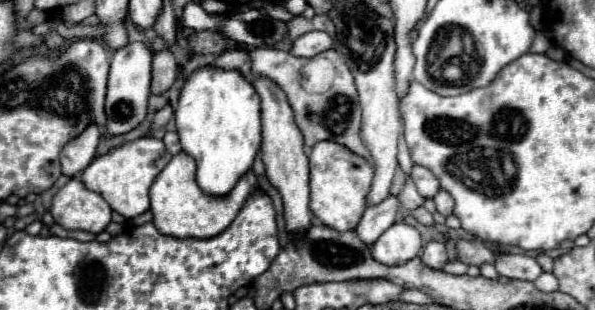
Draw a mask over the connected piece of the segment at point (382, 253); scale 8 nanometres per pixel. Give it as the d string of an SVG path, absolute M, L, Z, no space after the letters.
M404 222L392 224L372 246L372 258L388 264L388 266L398 266L406 264L408 260L416 258L422 250L422 240L420 234L414 226L408 226Z

